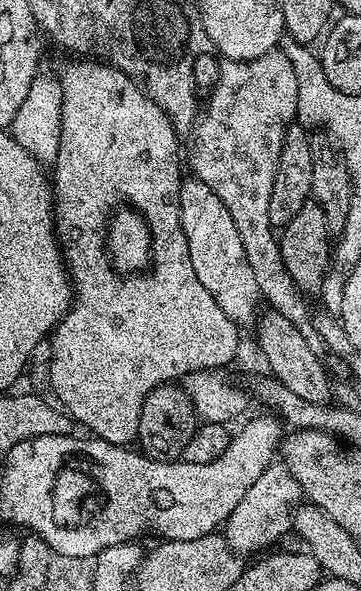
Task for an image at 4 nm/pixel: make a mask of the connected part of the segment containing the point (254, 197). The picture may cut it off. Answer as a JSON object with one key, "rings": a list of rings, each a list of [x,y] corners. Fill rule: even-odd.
{"rings":[[[275,49],[264,53],[264,57],[256,57],[252,61],[232,61],[231,59],[225,60],[221,64],[223,67],[218,71],[218,80],[214,83],[214,88],[210,91],[210,100],[205,100],[204,110],[199,114],[193,128],[192,136],[194,135],[194,140],[190,143],[190,163],[188,159],[188,167],[192,170],[193,178],[199,179],[204,182],[205,185],[208,185],[209,189],[212,189],[212,192],[216,193],[217,197],[220,197],[220,200],[224,201],[224,205],[228,207],[228,211],[231,213],[233,220],[236,223],[236,227],[240,233],[240,239],[245,245],[245,253],[248,256],[248,261],[251,262],[252,274],[255,276],[257,288],[260,289],[262,299],[267,302],[267,306],[278,313],[282,317],[287,318],[288,321],[292,322],[292,325],[295,326],[297,330],[301,333],[304,338],[304,341],[308,344],[308,349],[311,349],[312,353],[318,359],[325,360],[328,349],[327,345],[324,343],[324,339],[320,337],[314,323],[312,311],[306,307],[305,298],[302,293],[299,291],[298,287],[291,279],[291,274],[288,273],[287,269],[284,267],[283,263],[283,254],[280,253],[280,247],[278,239],[276,236],[276,228],[270,223],[270,218],[268,217],[268,201],[272,201],[272,181],[276,181],[276,169],[278,168],[278,162],[280,161],[280,149],[284,145],[284,137],[286,136],[286,131],[289,127],[295,122],[297,116],[297,81],[296,81],[296,72],[292,69],[292,63],[289,61],[288,57],[282,50]]]}

